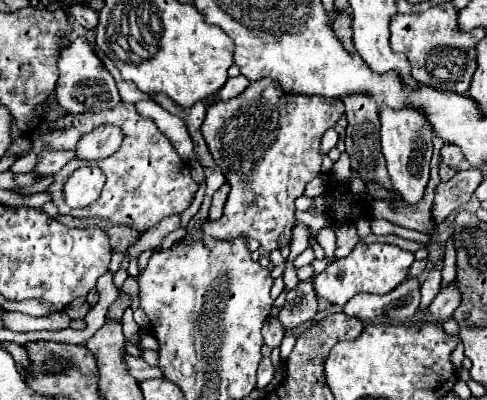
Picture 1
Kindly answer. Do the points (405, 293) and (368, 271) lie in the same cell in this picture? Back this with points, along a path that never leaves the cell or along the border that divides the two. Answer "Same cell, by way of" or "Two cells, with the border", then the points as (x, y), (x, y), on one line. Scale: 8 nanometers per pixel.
Two cells, with the border (341, 309), (355, 295), (361, 293), (386, 295), (395, 289), (397, 285), (405, 281), (408, 276)

